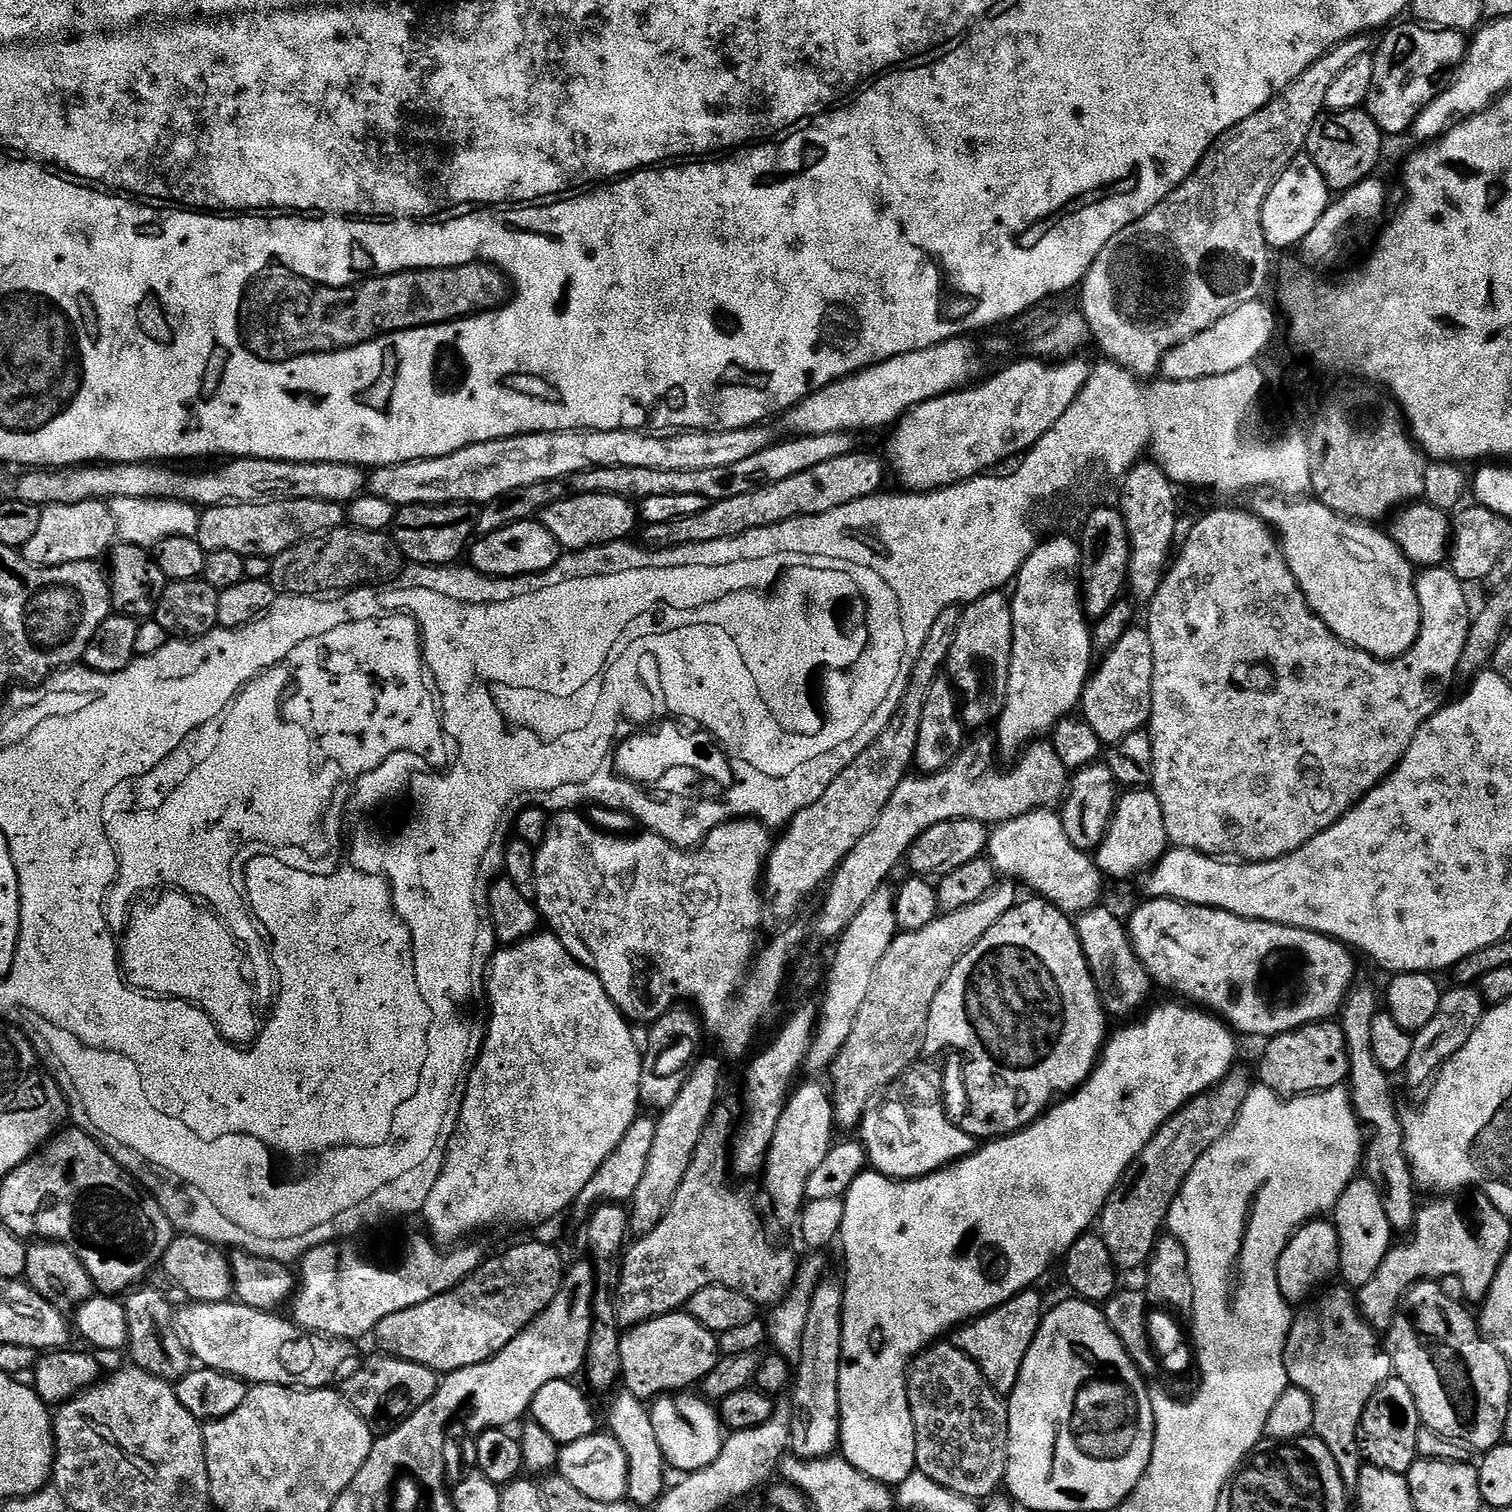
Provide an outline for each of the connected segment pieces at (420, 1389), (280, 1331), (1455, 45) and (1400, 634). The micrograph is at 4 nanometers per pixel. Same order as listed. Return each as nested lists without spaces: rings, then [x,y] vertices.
[[[375,1354],[361,1368],[356,1368],[348,1377],[345,1375],[342,1395],[363,1420],[376,1422],[383,1414],[391,1422],[405,1420],[414,1415],[430,1398],[434,1398],[438,1373],[426,1366],[400,1360],[397,1356]]]
[[[239,1302],[222,1304],[185,1303],[185,1308],[177,1307],[174,1323],[178,1338],[188,1347],[193,1361],[205,1368],[213,1368],[222,1374],[237,1376],[249,1386],[257,1384],[277,1384],[283,1388],[326,1388],[336,1375],[341,1375],[340,1367],[348,1360],[349,1341],[334,1340],[330,1336],[321,1336],[319,1332],[305,1332],[297,1328],[291,1319],[283,1320],[280,1314],[263,1312]]]
[[[1419,22],[1404,23],[1397,23],[1383,33],[1384,41],[1378,44],[1372,56],[1374,82],[1370,82],[1366,110],[1388,138],[1411,129],[1418,114],[1448,87],[1468,55],[1469,41],[1465,33],[1446,32]]]
[[[1269,495],[1269,500],[1260,500],[1254,507],[1255,515],[1259,516],[1265,524],[1269,525],[1278,537],[1280,553],[1288,563],[1290,574],[1298,582],[1306,602],[1312,607],[1312,612],[1318,617],[1330,631],[1344,644],[1350,645],[1351,648],[1362,650],[1379,660],[1397,660],[1402,654],[1406,654],[1414,646],[1414,642],[1420,633],[1420,594],[1418,591],[1418,572],[1406,557],[1402,550],[1392,541],[1391,535],[1387,531],[1379,532],[1379,527],[1373,526],[1368,522],[1358,520],[1348,520],[1345,516],[1339,516],[1334,510],[1330,510],[1326,505],[1321,504],[1315,498],[1281,498],[1279,495]]]

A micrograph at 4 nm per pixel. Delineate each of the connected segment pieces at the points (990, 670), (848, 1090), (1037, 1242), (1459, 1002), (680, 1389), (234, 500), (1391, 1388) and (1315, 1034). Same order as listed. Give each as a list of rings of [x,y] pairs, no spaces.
[[[1003,591],[988,592],[961,611],[954,646],[948,655],[946,676],[956,689],[965,729],[984,730],[988,723],[999,721],[1010,678],[1011,653],[1012,606]]]
[[[1012,882],[997,883],[978,902],[962,906],[962,910],[957,912],[937,915],[930,926],[922,926],[922,930],[913,932],[900,932],[894,938],[890,950],[886,950],[878,965],[878,974],[866,993],[862,1010],[858,1010],[854,1030],[850,1030],[846,1046],[842,1046],[830,1069],[832,1109],[841,1129],[855,1129],[882,1090],[921,1059],[934,994],[938,994],[942,982],[946,982],[950,970],[954,970],[964,953],[976,945],[982,934],[986,934],[986,930],[1002,918],[1002,914],[1016,907],[1018,897],[1015,887],[1017,885]]]
[[[1183,1003],[1160,1004],[1157,1008],[1149,1007],[1139,1017],[1140,1024],[1128,1022],[1125,1028],[1111,1033],[1105,1043],[1099,1060],[1096,1061],[1092,1075],[1067,1098],[1053,1103],[1048,1111],[1013,1136],[1002,1136],[983,1146],[977,1147],[966,1158],[956,1160],[946,1168],[940,1168],[934,1174],[923,1176],[917,1180],[892,1180],[875,1170],[865,1170],[850,1186],[850,1190],[842,1197],[844,1201],[844,1217],[839,1243],[844,1244],[844,1309],[842,1310],[842,1366],[840,1367],[840,1446],[839,1451],[844,1459],[853,1464],[858,1471],[866,1474],[879,1484],[889,1486],[900,1485],[908,1475],[916,1471],[916,1435],[914,1434],[914,1418],[910,1414],[908,1401],[908,1374],[913,1360],[925,1348],[937,1343],[941,1338],[967,1324],[978,1316],[985,1316],[990,1310],[1002,1306],[1019,1292],[1027,1292],[1033,1287],[1035,1280],[1040,1280],[1048,1272],[1052,1263],[1067,1256],[1070,1246],[1078,1242],[1078,1238],[1089,1231],[1088,1228],[1100,1219],[1100,1211],[1109,1194],[1116,1189],[1125,1170],[1136,1160],[1136,1156],[1150,1142],[1155,1132],[1165,1124],[1179,1108],[1189,1104],[1195,1096],[1200,1096],[1210,1088],[1216,1087],[1225,1074],[1237,1063],[1236,1040],[1231,1028],[1219,1016],[1201,1010],[1196,1006],[1185,1006]]]
[[[1452,986],[1449,992],[1447,989],[1440,997],[1438,1014],[1434,1014],[1434,1018],[1430,1018],[1430,1022],[1426,1022],[1426,1026],[1422,1026],[1422,1030],[1413,1035],[1410,1058],[1408,1065],[1404,1067],[1403,1075],[1408,1076],[1412,1084],[1427,1085],[1439,1072],[1440,1067],[1450,1058],[1454,1058],[1454,1054],[1458,1054],[1462,1046],[1466,1046],[1470,1034],[1474,1034],[1485,1011],[1484,999],[1475,987]]]
[[[684,1310],[670,1312],[666,1316],[655,1316],[653,1320],[635,1324],[633,1328],[627,1329],[621,1335],[620,1349],[622,1350],[623,1387],[645,1402],[652,1402],[657,1397],[669,1393],[683,1393],[693,1387],[691,1384],[699,1385],[722,1358],[717,1333],[699,1324]]]
[[[241,456],[229,459],[213,472],[192,472],[189,476],[168,468],[171,467],[145,462],[80,466],[69,470],[28,470],[17,482],[14,496],[22,502],[41,506],[136,498],[178,500],[205,509],[219,504],[269,504],[287,500],[325,500],[347,505],[366,488],[365,469],[355,464],[299,464],[293,460],[256,460],[253,456]]]
[[[1389,1378],[1374,1390],[1374,1398],[1366,1402],[1366,1410],[1362,1410],[1362,1420],[1358,1426],[1358,1446],[1360,1447],[1360,1458],[1365,1465],[1381,1468],[1387,1472],[1398,1472],[1407,1474],[1410,1466],[1417,1460],[1416,1455],[1416,1435],[1422,1431],[1420,1416],[1416,1413],[1414,1398],[1410,1394],[1406,1382]]]
[[[1321,1022],[1318,1024],[1307,1024],[1301,1028],[1296,1028],[1292,1032],[1283,1032],[1280,1036],[1271,1037],[1267,1041],[1268,1044],[1264,1048],[1264,1057],[1260,1060],[1260,1076],[1258,1072],[1258,1080],[1265,1088],[1269,1088],[1272,1092],[1277,1092],[1279,1096],[1291,1098],[1293,1096],[1306,1096],[1309,1092],[1325,1092],[1328,1088],[1341,1087],[1348,1078],[1348,1047],[1344,1038],[1344,1031],[1340,1029],[1339,1023],[1336,1022]]]

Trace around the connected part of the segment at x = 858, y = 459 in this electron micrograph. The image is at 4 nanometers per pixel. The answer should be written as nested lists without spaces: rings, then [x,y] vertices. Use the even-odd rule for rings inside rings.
[[[854,450],[848,456],[822,462],[822,466],[814,466],[810,470],[805,470],[803,474],[793,474],[783,482],[774,482],[770,486],[750,490],[750,494],[738,494],[738,498],[711,501],[708,508],[698,514],[674,518],[674,522],[644,524],[643,547],[659,550],[729,540],[750,530],[774,526],[803,516],[826,514],[830,510],[838,510],[838,506],[846,506],[867,496],[875,496],[883,489],[880,487],[884,484],[886,464],[881,457],[880,461],[878,457],[860,451]]]

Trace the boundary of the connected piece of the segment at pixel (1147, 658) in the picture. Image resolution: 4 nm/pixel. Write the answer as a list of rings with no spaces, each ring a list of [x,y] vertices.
[[[1133,626],[1129,632],[1122,634],[1122,642],[1118,642],[1118,646],[1114,646],[1114,650],[1110,650],[1101,660],[1104,661],[1095,665],[1084,685],[1079,707],[1082,709],[1083,720],[1092,727],[1094,734],[1098,734],[1098,738],[1105,745],[1111,746],[1122,738],[1141,731],[1151,721],[1154,646],[1150,646],[1150,638],[1143,627]]]

